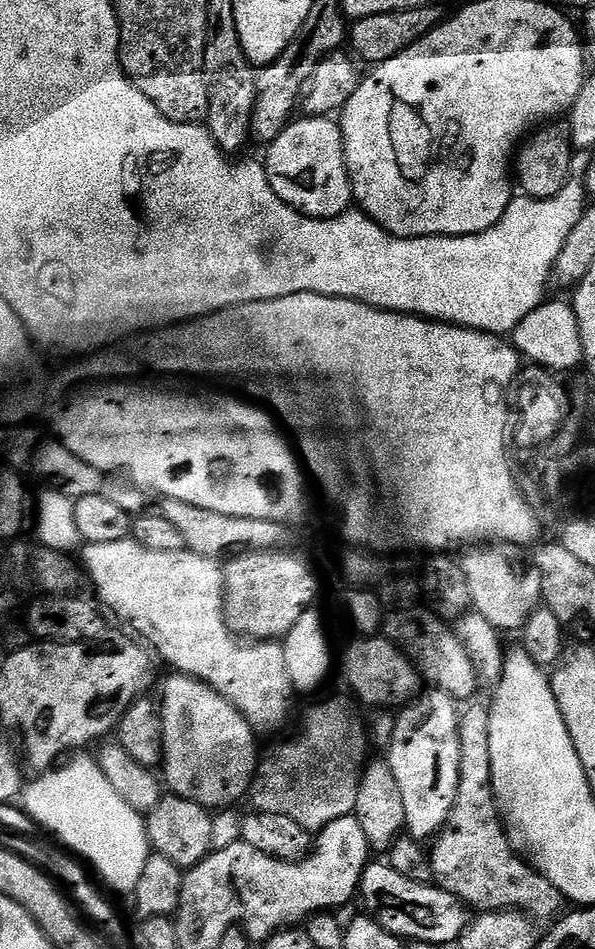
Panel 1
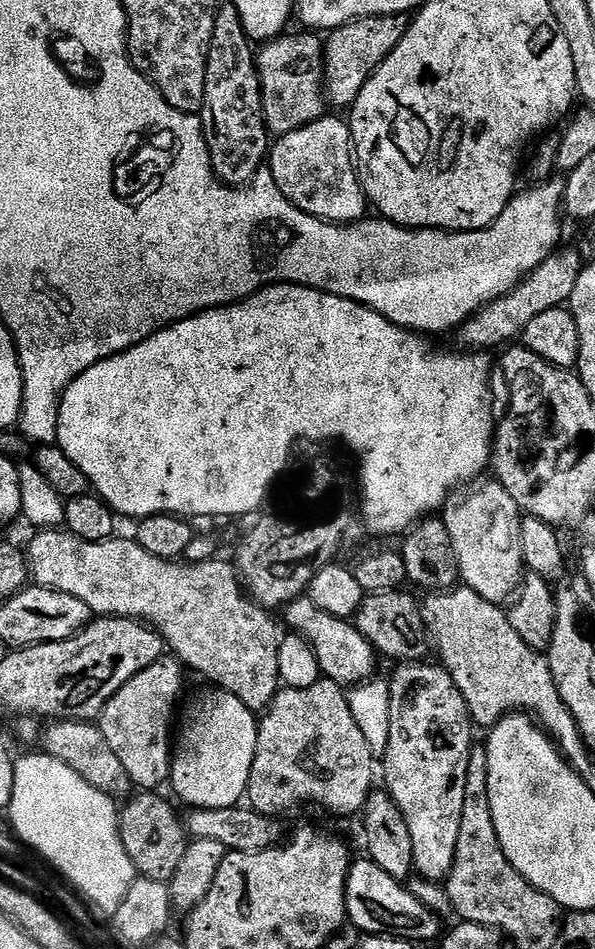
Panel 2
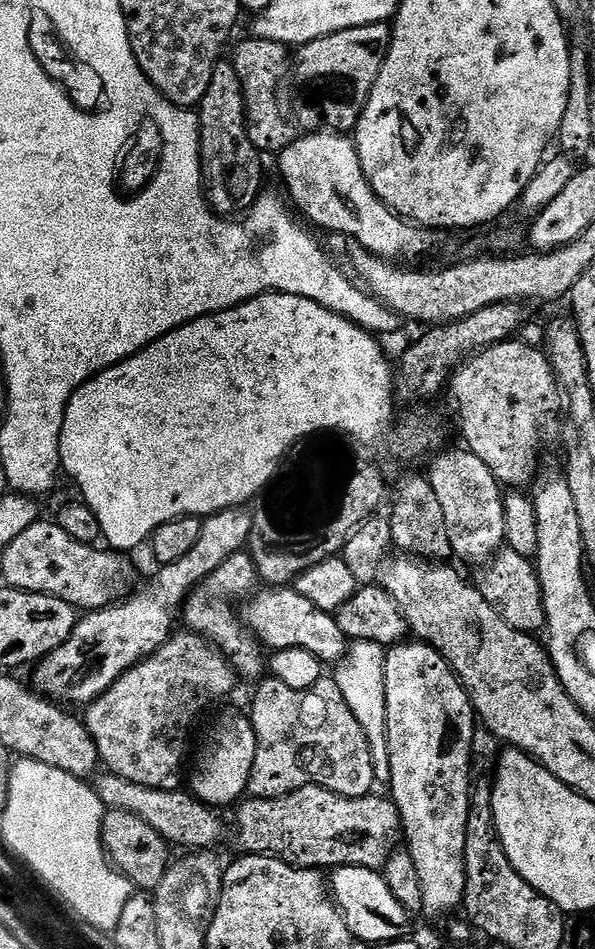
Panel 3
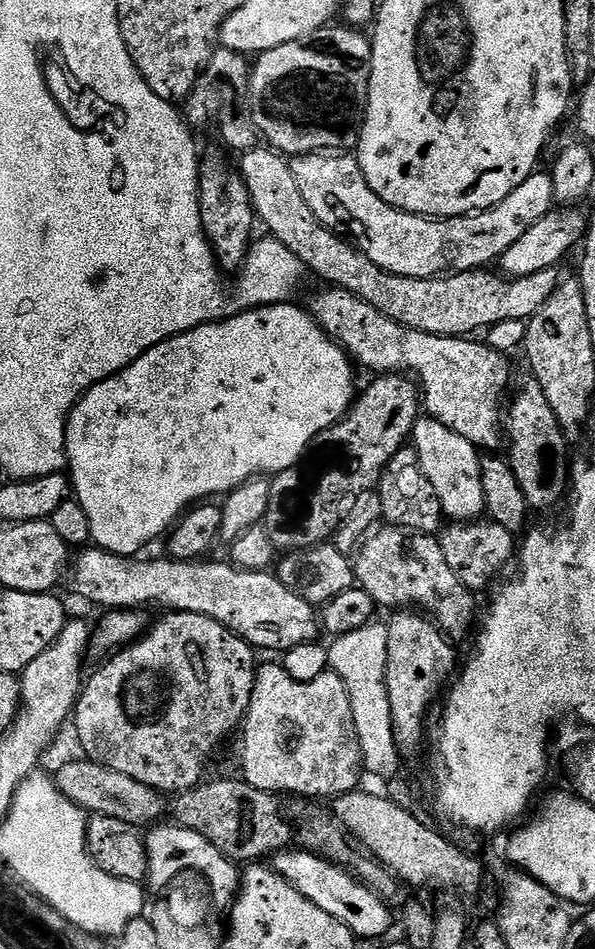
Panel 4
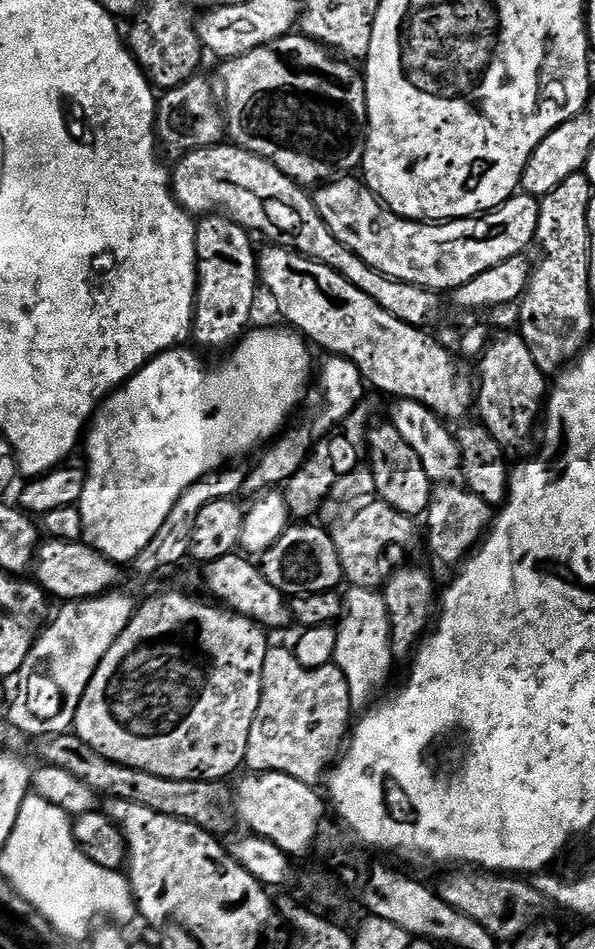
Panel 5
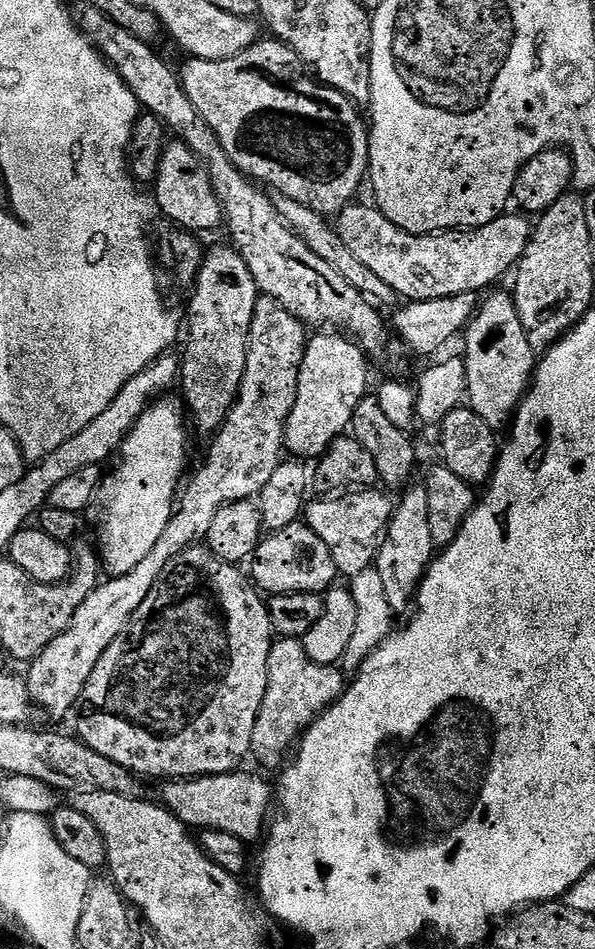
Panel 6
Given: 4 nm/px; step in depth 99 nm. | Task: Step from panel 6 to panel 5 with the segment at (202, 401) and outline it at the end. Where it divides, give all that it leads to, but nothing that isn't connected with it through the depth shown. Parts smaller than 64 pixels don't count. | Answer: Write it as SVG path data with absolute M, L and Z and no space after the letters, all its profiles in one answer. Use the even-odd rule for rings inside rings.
M223 214L205 215L197 223L196 313L192 319L191 339L197 340L201 349L231 349L253 323L256 284L258 288L258 248L252 245L248 236L251 236L249 229Z

